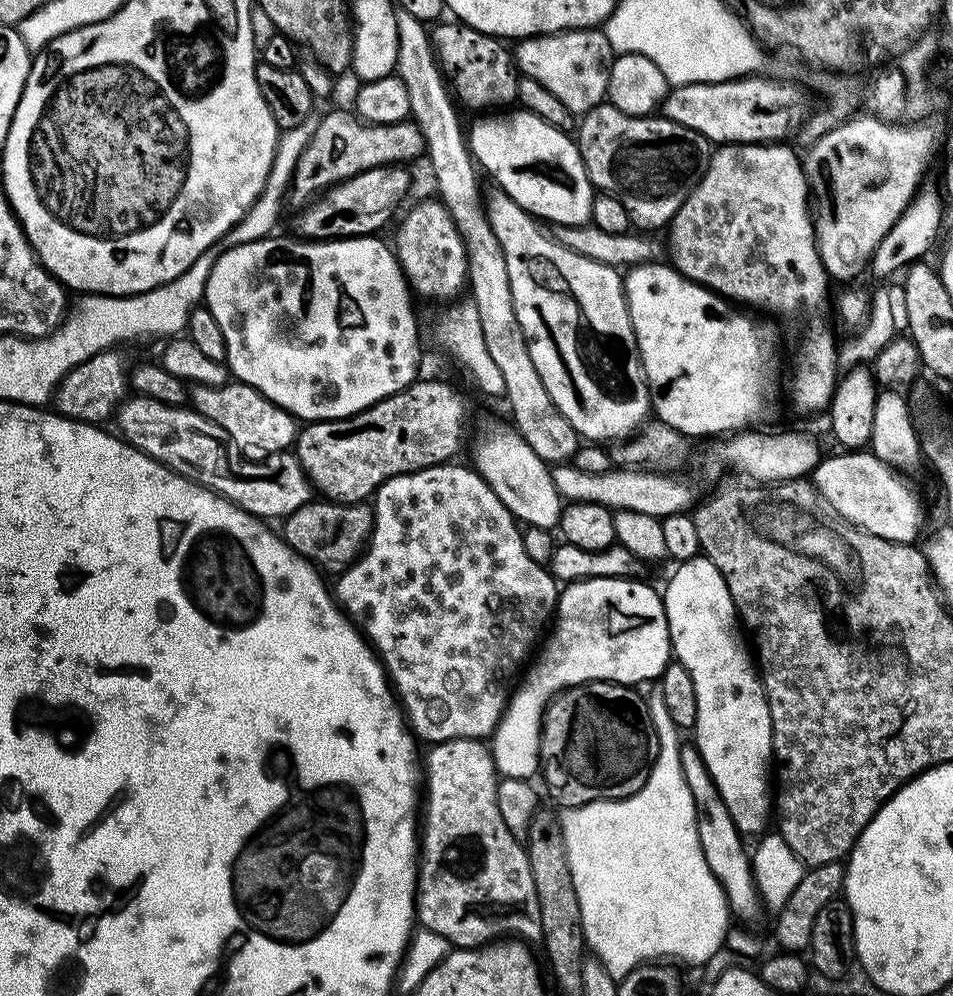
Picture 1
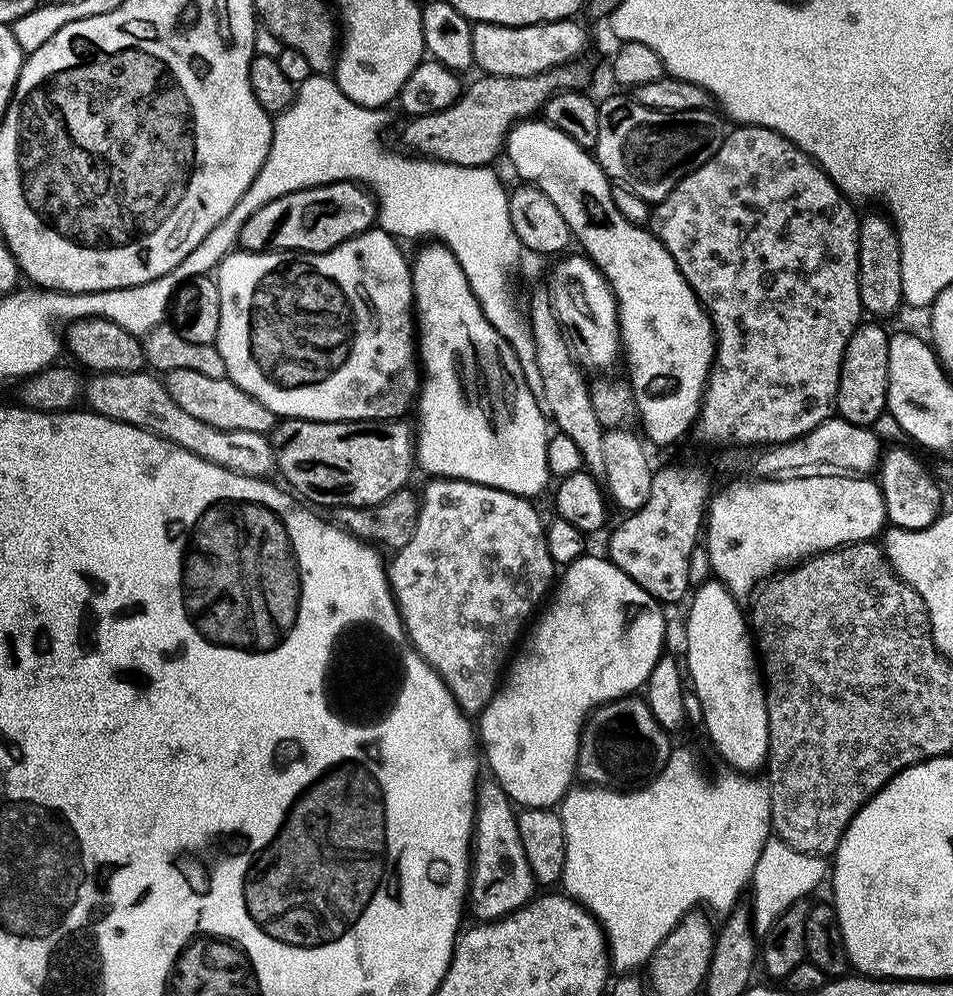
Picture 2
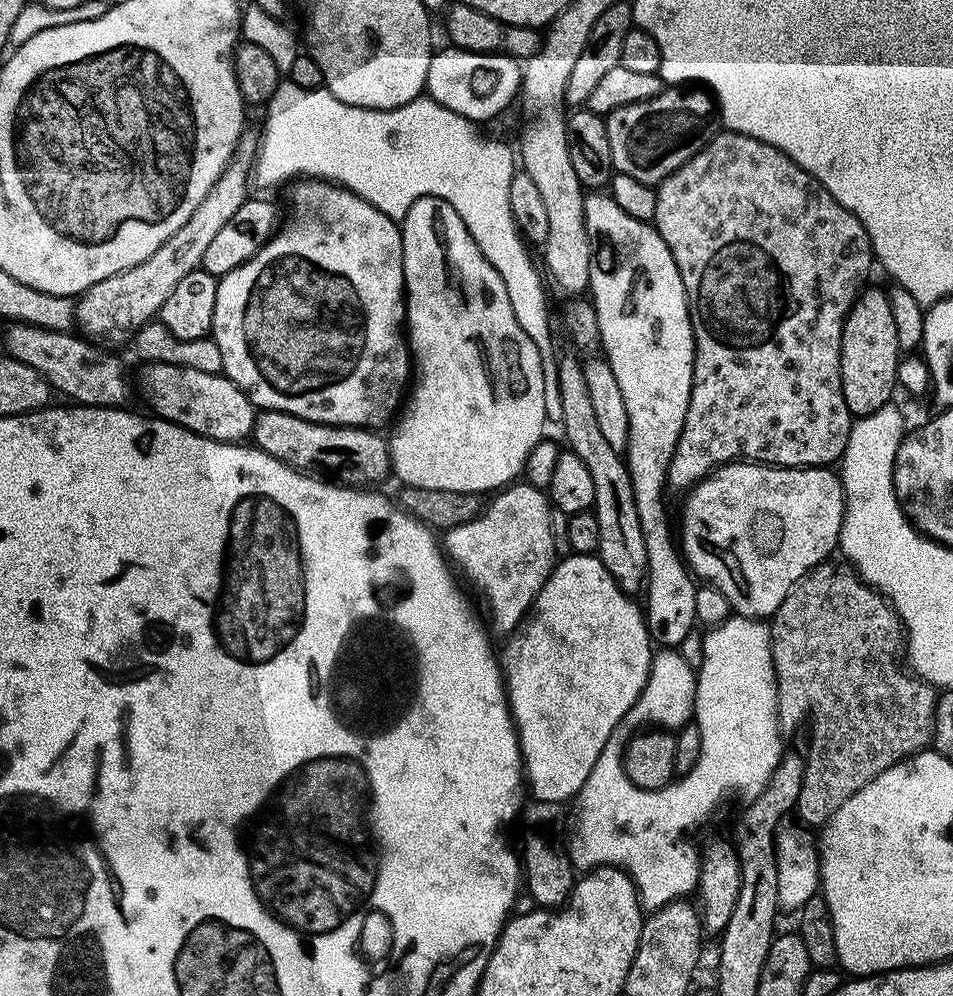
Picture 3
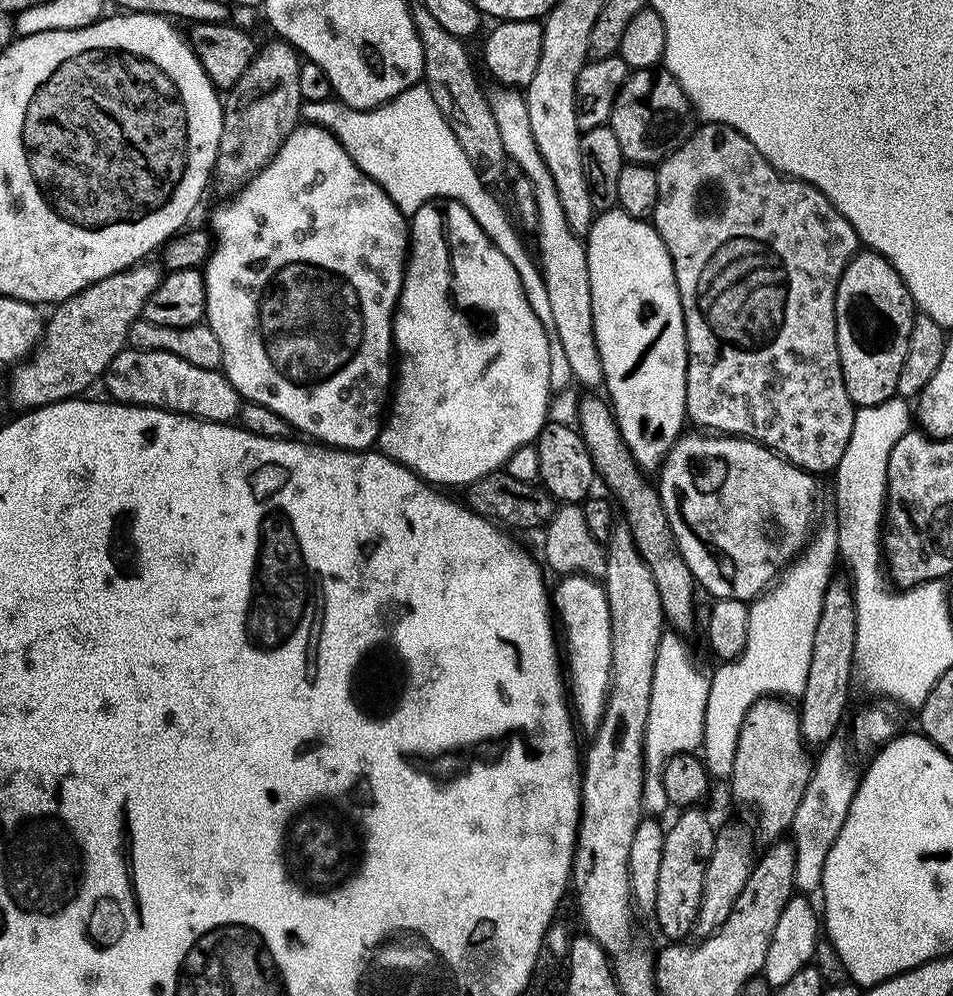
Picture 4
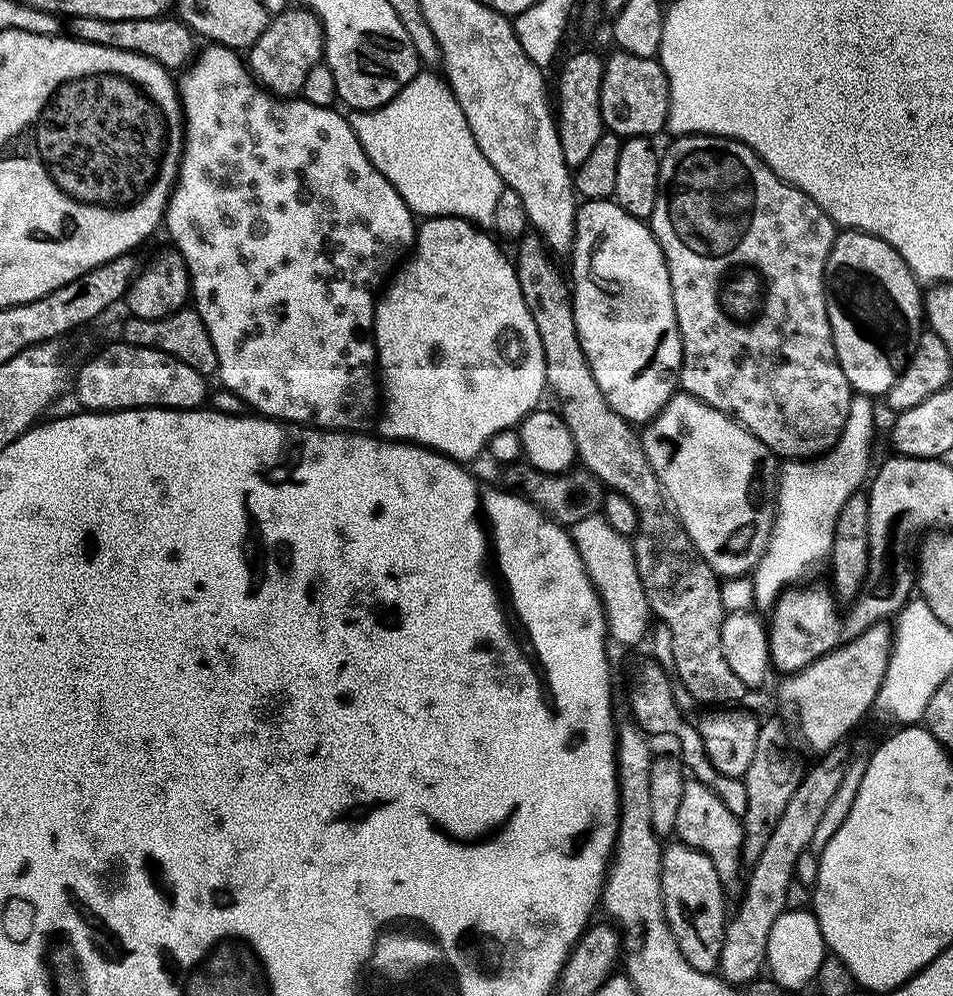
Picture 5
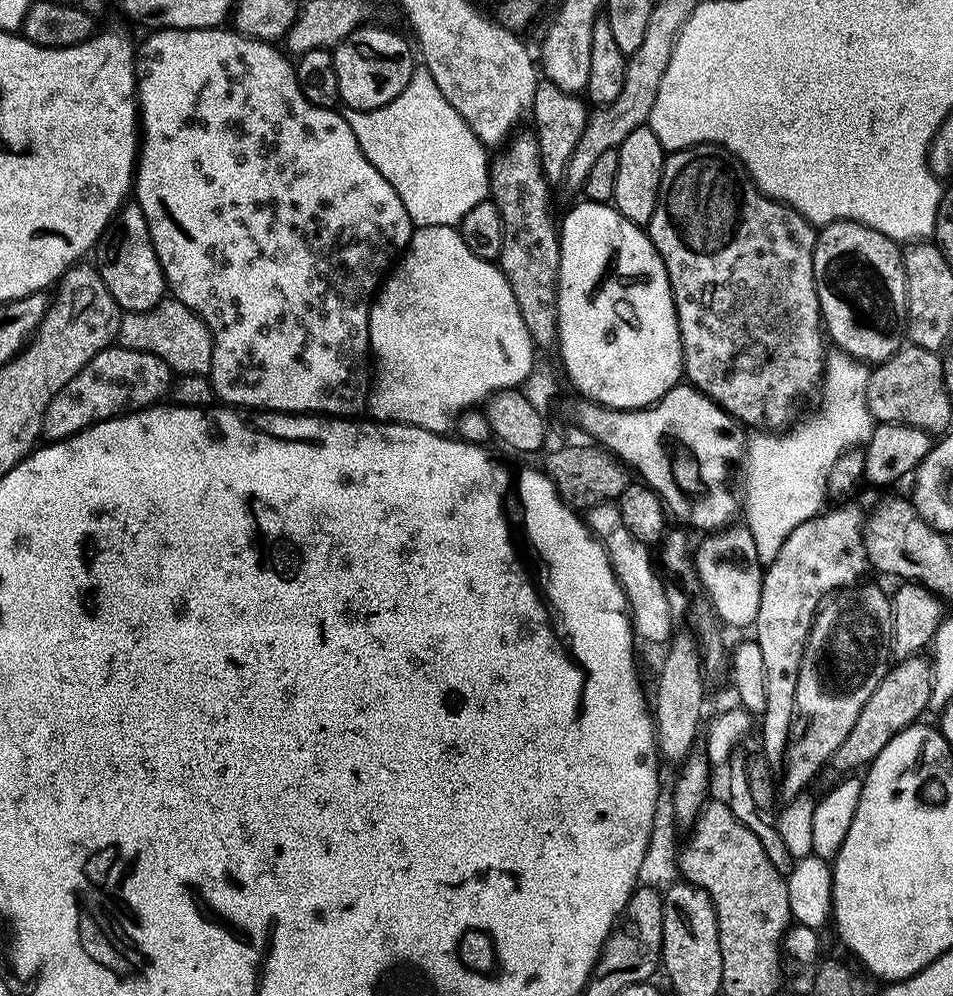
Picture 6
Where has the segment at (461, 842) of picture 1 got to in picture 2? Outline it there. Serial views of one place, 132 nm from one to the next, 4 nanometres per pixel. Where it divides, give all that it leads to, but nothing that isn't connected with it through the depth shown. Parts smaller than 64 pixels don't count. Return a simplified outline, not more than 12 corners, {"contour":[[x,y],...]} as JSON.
{"contour":[[495,779],[476,793],[466,904],[480,922],[533,899],[517,813]]}

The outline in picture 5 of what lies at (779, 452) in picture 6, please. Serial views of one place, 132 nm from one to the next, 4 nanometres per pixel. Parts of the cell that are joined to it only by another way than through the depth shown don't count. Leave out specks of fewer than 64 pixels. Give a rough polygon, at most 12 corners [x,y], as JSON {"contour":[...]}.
{"contour":[[857,395],[829,452],[779,469],[750,576],[771,609],[829,559],[869,475],[875,403]]}

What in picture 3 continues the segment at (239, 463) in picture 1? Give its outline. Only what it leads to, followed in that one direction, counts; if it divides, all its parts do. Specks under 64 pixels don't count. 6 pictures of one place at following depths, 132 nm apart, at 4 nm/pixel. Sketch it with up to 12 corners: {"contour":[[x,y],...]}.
{"contour":[[19,322],[7,355],[59,395],[93,408],[127,405],[116,354],[72,332]]}

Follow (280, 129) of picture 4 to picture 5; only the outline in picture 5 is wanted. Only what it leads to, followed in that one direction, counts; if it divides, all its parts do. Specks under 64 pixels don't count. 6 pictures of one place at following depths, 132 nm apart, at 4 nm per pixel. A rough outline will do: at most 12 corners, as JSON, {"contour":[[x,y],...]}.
{"contour":[[289,6],[271,17],[246,63],[288,98],[324,60],[324,25]]}

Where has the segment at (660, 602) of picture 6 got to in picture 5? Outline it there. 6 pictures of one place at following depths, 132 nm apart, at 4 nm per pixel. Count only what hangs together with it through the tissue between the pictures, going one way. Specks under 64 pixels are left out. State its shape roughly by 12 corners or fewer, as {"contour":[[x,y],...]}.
{"contour":[[601,513],[570,535],[609,637],[636,646],[652,624],[631,541]]}

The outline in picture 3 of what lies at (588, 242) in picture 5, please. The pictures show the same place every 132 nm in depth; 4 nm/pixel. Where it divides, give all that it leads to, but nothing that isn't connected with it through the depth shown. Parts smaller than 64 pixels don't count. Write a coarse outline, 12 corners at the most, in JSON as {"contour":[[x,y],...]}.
{"contour":[[585,195],[590,302],[630,414],[644,624],[679,649],[698,587],[664,492],[696,339],[674,254]]}

